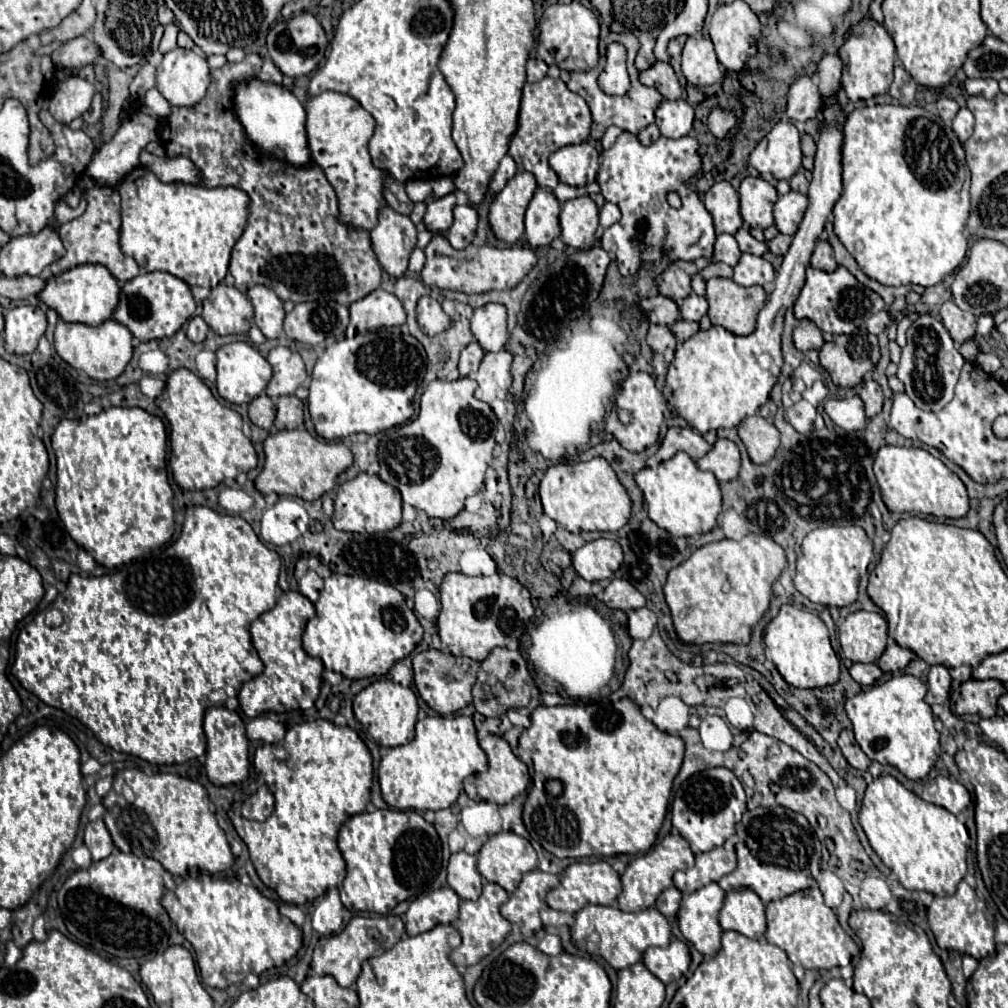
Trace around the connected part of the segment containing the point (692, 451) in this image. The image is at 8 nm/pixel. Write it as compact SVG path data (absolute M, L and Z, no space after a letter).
M669 427L667 435L661 441L661 447L657 451L657 461L665 461L671 459L677 451L685 451L693 461L701 459L707 451L711 449L711 445L705 443L705 439L691 431L691 429L681 429L681 427Z

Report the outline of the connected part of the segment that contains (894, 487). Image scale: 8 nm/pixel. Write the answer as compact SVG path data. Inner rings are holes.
M885 445L877 451L875 477L881 489L883 503L895 513L923 513L933 517L961 519L969 511L969 497L963 481L941 459L919 447Z

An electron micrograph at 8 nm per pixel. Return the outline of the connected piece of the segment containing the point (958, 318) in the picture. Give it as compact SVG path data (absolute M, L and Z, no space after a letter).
M953 301L943 303L941 319L957 343L963 343L975 335L975 315L959 309Z

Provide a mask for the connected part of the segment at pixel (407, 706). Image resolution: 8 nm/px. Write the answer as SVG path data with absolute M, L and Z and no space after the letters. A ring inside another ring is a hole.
M375 681L369 687L365 687L361 693L353 699L353 713L357 721L369 731L373 741L381 747L399 747L407 745L415 737L415 721L417 721L417 697L411 691L411 687L395 685L393 681Z

